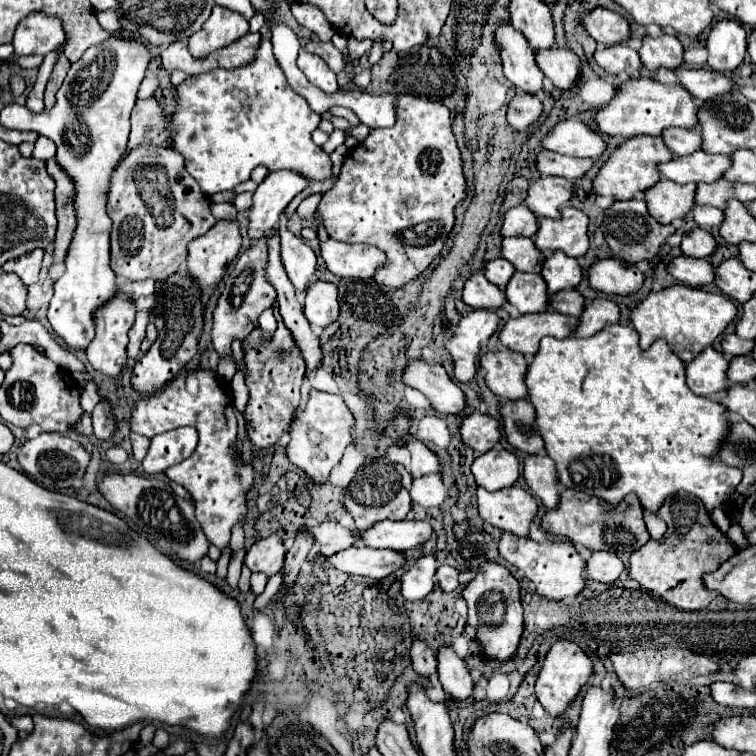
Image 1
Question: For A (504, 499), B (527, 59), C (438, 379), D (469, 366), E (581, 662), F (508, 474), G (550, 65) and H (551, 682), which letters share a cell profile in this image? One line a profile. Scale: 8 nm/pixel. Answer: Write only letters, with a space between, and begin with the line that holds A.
A
B
C
D
E H
F
G

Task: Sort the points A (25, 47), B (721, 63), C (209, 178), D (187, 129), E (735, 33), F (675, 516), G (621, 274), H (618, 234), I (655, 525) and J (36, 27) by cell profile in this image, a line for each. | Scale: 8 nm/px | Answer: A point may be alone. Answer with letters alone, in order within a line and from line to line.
A J
B E
C D
F
G
H
I

